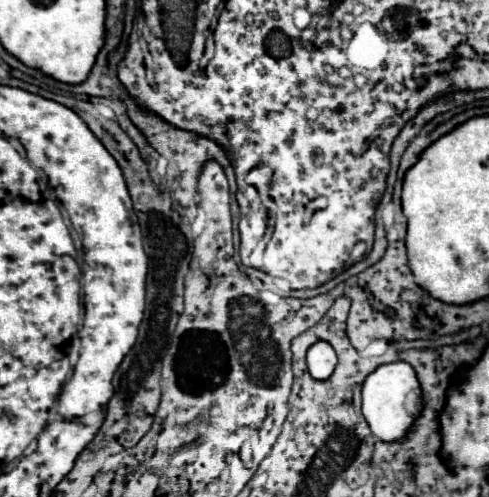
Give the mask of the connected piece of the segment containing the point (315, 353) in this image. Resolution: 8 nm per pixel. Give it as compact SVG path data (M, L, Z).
M318 341L318 343L314 343L314 345L308 349L306 361L308 361L308 371L310 371L312 379L316 379L316 381L326 381L326 379L334 373L336 353L334 353L334 349L330 347L330 343Z

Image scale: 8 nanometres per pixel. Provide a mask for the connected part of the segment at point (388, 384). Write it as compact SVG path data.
M396 361L380 365L372 375L366 377L362 389L362 413L372 429L372 435L378 441L384 443L404 441L410 429L414 427L414 421L420 415L420 411L422 411L422 389L418 377L414 375L414 369L408 363Z

